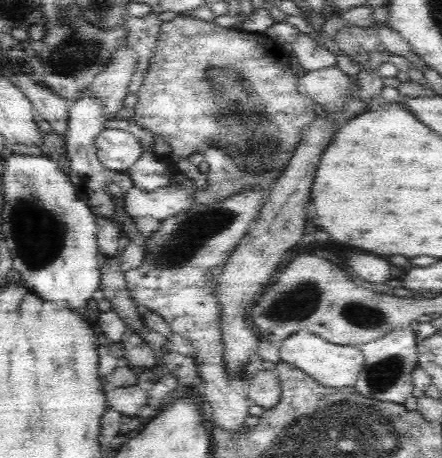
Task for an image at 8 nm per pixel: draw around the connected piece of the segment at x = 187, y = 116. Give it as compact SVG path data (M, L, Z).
M178 16L177 18L173 18L173 20L169 20L169 22L164 22L160 24L160 31L158 32L158 39L156 42L156 47L154 48L153 56L151 56L149 68L147 69L147 72L145 73L145 76L143 77L143 82L141 83L141 86L139 87L139 90L135 93L136 96L138 96L138 102L134 106L135 114L131 119L134 119L137 124L140 124L146 134L148 132L153 132L153 137L156 139L155 135L160 134L162 135L166 142L169 143L169 146L171 148L170 156L173 159L179 159L179 158L188 158L188 156L191 156L191 154L203 154L204 155L204 177L206 178L207 186L202 187L198 185L197 192L195 192L195 202L196 203L203 203L207 204L209 202L215 202L215 200L219 199L225 199L225 198L231 198L231 196L235 196L235 194L239 194L239 192L243 192L243 190L247 190L249 186L259 186L262 190L270 189L271 186L275 184L281 178L282 170L285 170L287 167L287 164L289 164L291 158L293 158L293 154L295 154L295 150L297 150L297 145L299 142L301 142L302 132L305 130L306 126L310 124L311 121L314 121L314 118L317 117L320 114L320 111L317 107L317 104L315 104L310 98L307 98L306 96L303 96L298 91L298 77L293 74L291 71L291 55L286 54L285 52L282 52L282 49L279 47L278 42L271 39L271 37L267 37L265 33L254 33L254 32L247 32L247 31L241 31L241 29L235 29L234 27L223 27L220 25L217 25L214 22L207 22L203 20L199 20L197 18L189 17L189 16Z

